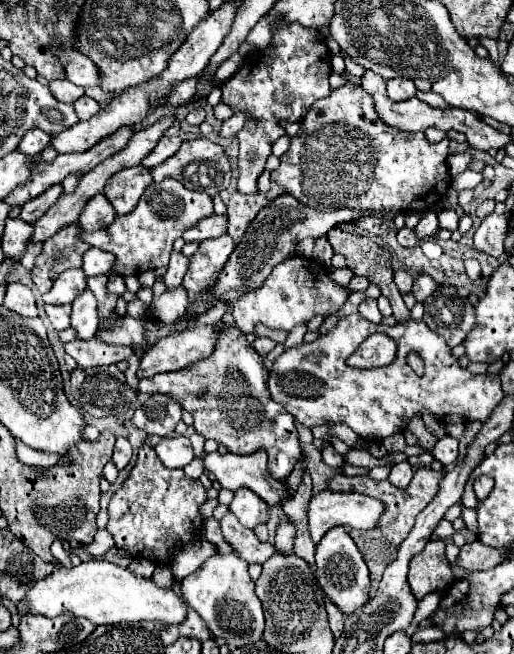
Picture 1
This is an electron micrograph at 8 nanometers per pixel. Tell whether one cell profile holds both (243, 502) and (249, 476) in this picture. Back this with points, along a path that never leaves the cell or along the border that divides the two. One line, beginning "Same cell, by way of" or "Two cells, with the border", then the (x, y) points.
Two cells, with the border (234, 493), (241, 488), (252, 490), (270, 507)

